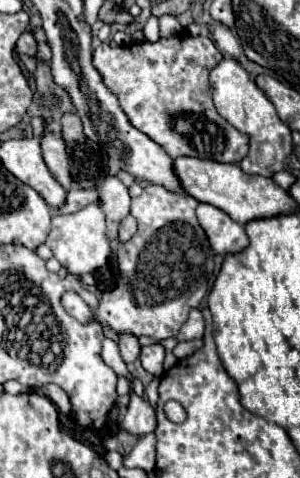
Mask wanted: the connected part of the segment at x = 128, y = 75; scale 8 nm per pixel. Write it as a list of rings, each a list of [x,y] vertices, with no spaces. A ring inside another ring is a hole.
[[[179,33],[179,37],[167,37],[159,39],[157,43],[141,41],[131,45],[119,45],[109,47],[109,43],[101,43],[93,53],[93,63],[97,71],[103,75],[105,85],[119,97],[121,109],[127,113],[133,127],[149,135],[155,143],[159,143],[167,155],[181,157],[199,157],[199,159],[211,159],[219,163],[239,163],[249,153],[249,135],[241,135],[229,121],[225,121],[211,99],[209,91],[209,71],[223,59],[223,55],[217,51],[213,41],[209,37],[191,37],[189,33]]]

